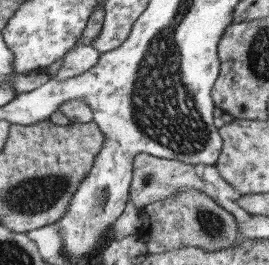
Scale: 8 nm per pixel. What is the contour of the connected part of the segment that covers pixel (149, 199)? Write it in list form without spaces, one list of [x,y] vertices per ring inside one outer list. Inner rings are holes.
[[[147,154],[137,155],[132,162],[132,176],[128,188],[128,199],[139,210],[144,205],[149,205],[155,201],[163,201],[175,192],[181,190],[197,190],[202,192],[203,183],[199,175],[196,174],[198,166],[181,163],[173,159],[159,159]]]

